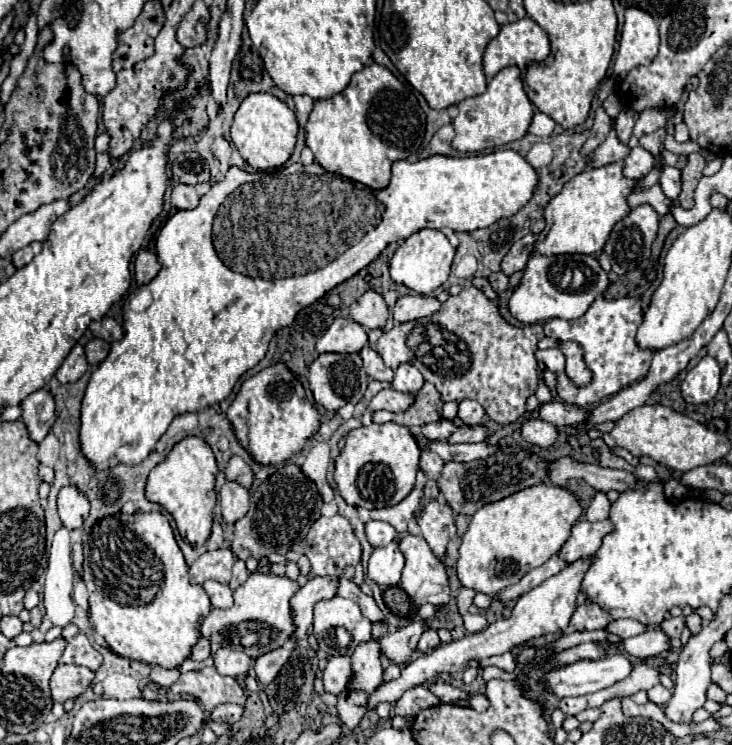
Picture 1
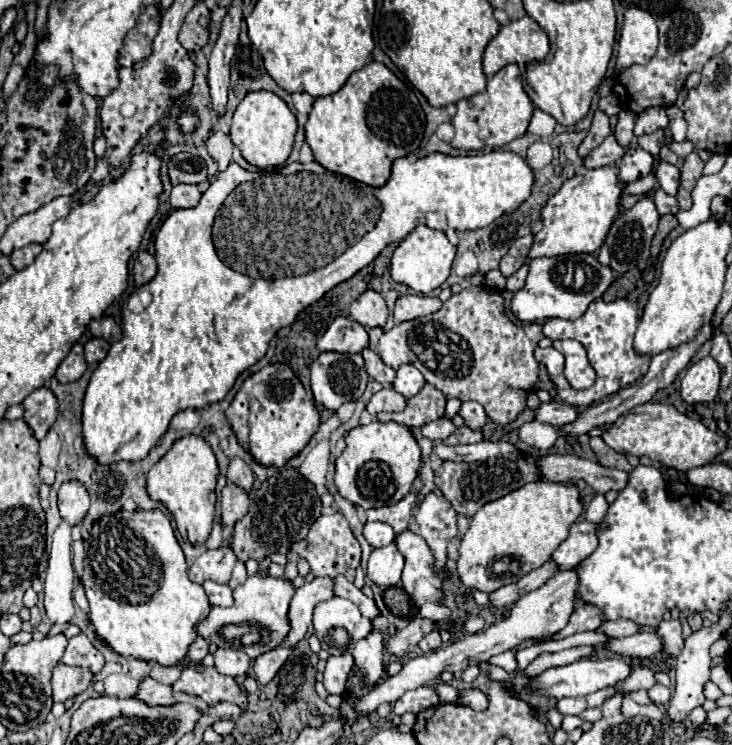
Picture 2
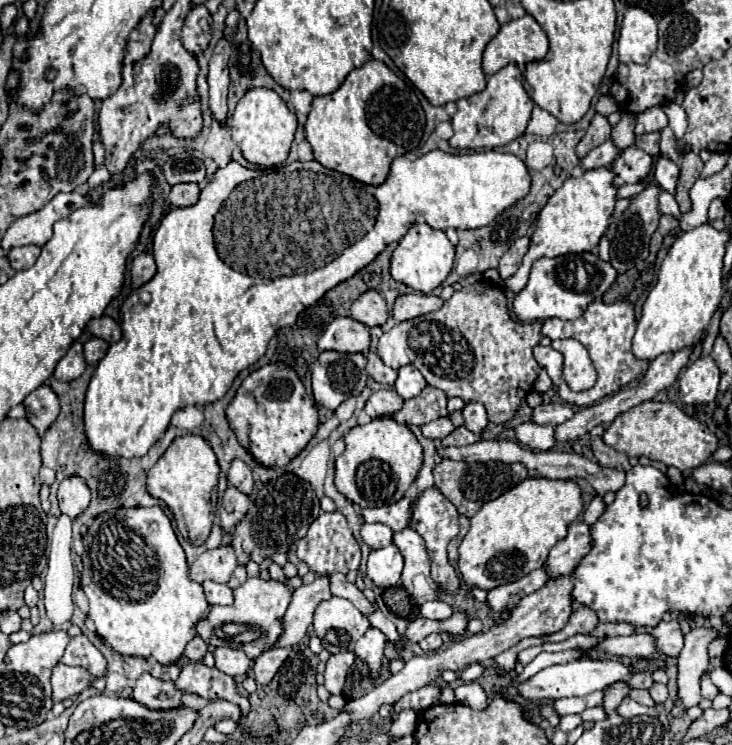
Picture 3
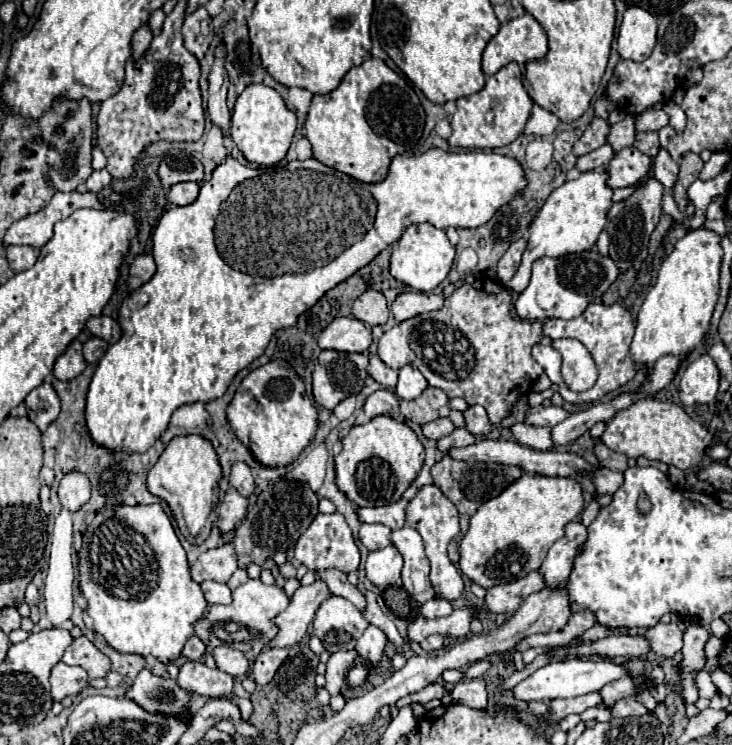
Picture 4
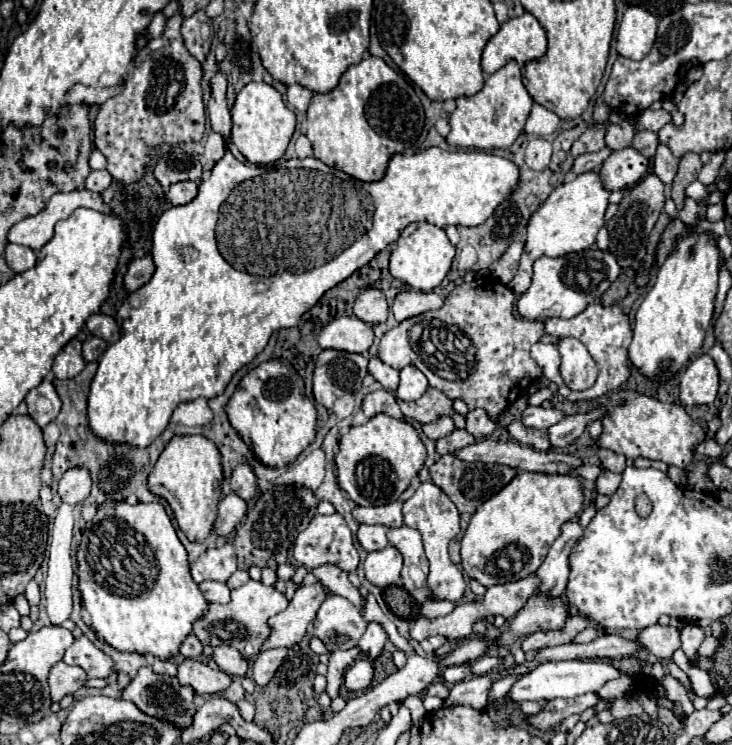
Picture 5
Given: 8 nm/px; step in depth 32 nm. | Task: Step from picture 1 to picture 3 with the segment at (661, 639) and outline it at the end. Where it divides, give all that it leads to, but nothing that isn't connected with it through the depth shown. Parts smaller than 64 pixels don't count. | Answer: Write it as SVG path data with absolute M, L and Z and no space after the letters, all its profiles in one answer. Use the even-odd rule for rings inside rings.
M636 632L632 636L604 638L598 648L620 658L650 658L652 654L656 654L656 638L650 632Z

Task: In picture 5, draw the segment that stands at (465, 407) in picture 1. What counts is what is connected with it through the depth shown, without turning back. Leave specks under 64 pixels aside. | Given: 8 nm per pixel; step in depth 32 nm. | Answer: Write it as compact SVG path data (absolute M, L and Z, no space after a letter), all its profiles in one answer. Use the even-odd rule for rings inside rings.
M474 408L466 414L466 430L474 436L474 438L484 438L490 436L494 432L496 424L488 418L488 414L482 408Z

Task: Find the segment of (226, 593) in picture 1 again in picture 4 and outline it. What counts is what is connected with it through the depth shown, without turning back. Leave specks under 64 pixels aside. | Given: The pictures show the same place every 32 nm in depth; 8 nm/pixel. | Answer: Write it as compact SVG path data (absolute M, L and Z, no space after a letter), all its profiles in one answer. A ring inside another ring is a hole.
M208 580L208 582L202 582L200 586L204 590L208 604L230 604L232 602L232 590L226 584Z

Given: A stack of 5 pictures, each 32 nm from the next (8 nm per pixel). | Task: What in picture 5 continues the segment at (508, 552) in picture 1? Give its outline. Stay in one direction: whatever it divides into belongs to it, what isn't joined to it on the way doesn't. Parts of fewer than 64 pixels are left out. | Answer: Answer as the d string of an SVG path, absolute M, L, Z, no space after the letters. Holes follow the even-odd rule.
M522 472L512 480L512 484L504 486L474 512L462 538L462 570L484 588L516 582L534 574L544 562L544 556L556 536L560 536L562 524L580 514L582 502L582 486L574 476ZM500 560L508 560L510 568L504 570L498 566Z

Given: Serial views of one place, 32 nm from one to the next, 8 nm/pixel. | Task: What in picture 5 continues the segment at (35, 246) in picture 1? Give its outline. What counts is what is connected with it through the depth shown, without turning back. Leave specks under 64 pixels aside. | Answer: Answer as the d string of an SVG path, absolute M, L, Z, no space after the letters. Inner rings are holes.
M8 244L6 246L6 262L14 272L30 270L36 264L36 252L32 248L28 248L28 246Z

